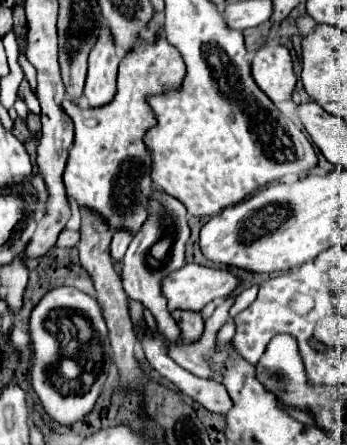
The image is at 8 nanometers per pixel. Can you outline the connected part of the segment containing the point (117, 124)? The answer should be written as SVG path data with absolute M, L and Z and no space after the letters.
M156 20L140 38L140 46L126 54L120 64L118 92L112 104L92 110L86 106L74 106L68 98L64 98L62 106L76 126L74 148L70 150L64 170L64 186L68 196L78 206L88 206L100 212L112 228L128 226L132 232L136 232L140 222L144 222L146 198L154 188L152 180L148 178L148 152L144 150L142 136L144 130L148 130L148 126L152 126L156 120L152 110L148 110L146 98L176 88L184 78L184 62L178 50L166 44L162 26Z

